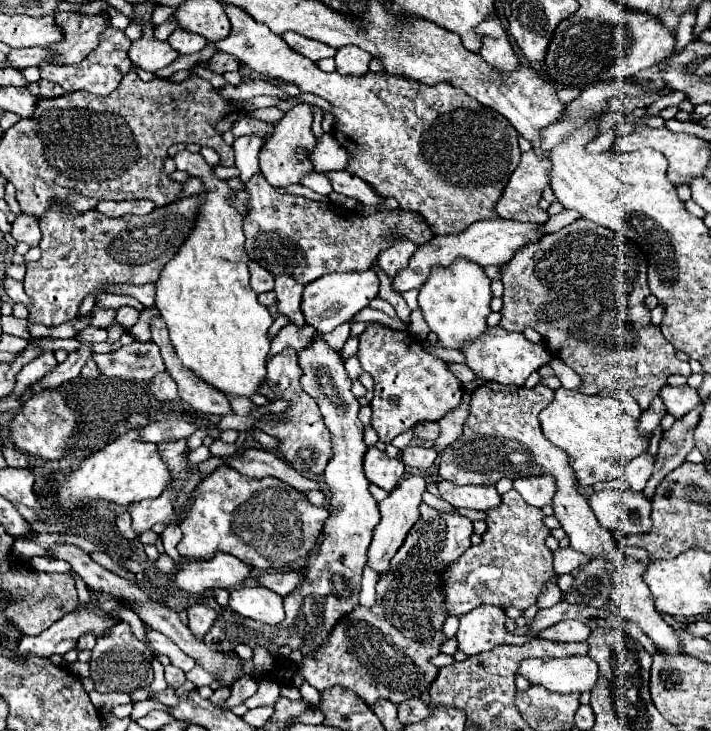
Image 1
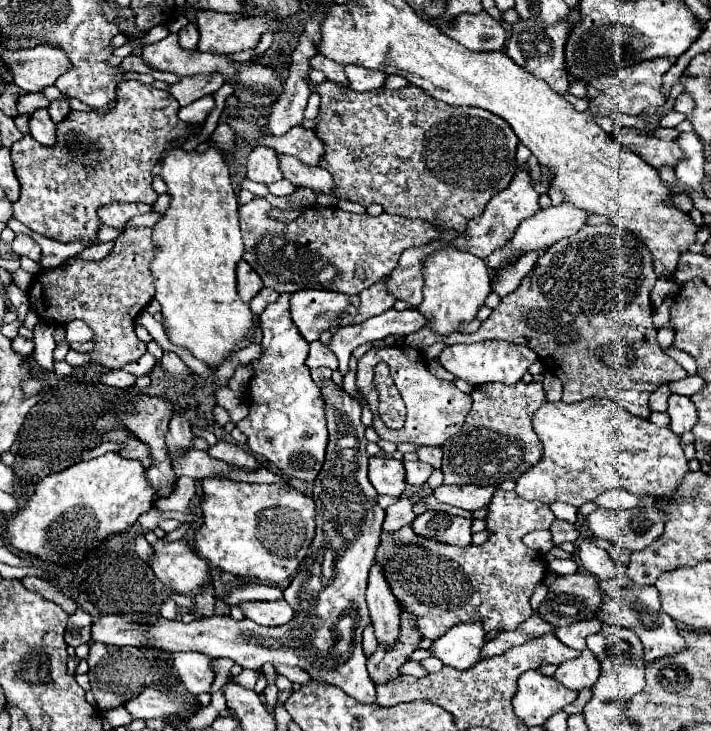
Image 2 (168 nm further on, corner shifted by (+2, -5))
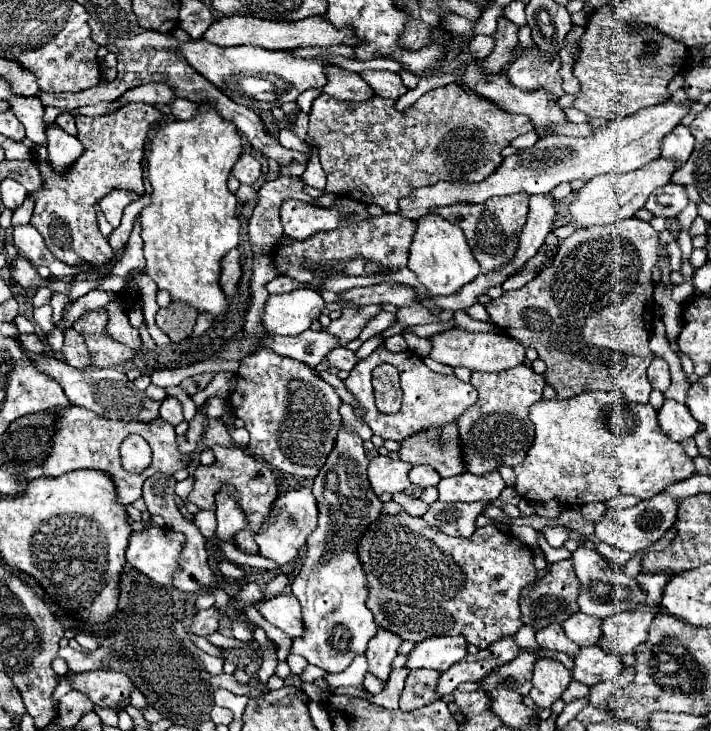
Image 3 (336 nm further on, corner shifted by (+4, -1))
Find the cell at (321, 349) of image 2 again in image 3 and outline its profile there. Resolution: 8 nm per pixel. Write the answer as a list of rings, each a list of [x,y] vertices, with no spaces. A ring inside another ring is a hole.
[[[335,348],[333,352],[327,354],[331,366],[339,368],[339,370],[347,370],[351,372],[355,368],[355,364],[359,362],[359,358],[355,356],[355,352],[351,352],[349,348]]]

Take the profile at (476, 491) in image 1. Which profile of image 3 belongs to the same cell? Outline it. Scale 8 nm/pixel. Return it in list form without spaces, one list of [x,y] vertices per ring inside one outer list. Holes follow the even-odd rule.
[[[489,472],[485,476],[459,474],[455,478],[445,478],[437,484],[439,500],[443,502],[477,502],[477,500],[495,500],[505,488],[499,472]]]

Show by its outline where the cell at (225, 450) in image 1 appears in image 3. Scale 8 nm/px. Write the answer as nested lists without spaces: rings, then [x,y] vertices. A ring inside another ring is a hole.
[[[213,446],[215,452],[215,464],[211,466],[203,466],[203,474],[195,474],[195,486],[187,498],[187,502],[199,506],[199,510],[215,510],[215,494],[221,490],[221,486],[231,486],[235,488],[233,498],[239,500],[237,504],[241,506],[241,510],[247,516],[249,526],[243,528],[241,532],[235,534],[235,546],[245,552],[245,554],[257,554],[259,546],[255,542],[255,534],[261,530],[263,522],[267,520],[267,512],[271,512],[273,502],[279,494],[279,486],[277,480],[273,476],[273,470],[269,464],[263,464],[259,460],[255,460],[253,456],[249,456],[245,450],[241,448],[223,448],[223,446]]]

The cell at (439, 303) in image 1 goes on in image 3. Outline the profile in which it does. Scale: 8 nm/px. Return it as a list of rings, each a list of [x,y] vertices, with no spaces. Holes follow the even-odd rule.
[[[429,214],[417,222],[413,244],[409,248],[409,270],[433,296],[449,296],[473,282],[481,268],[465,242],[463,230],[439,214]]]

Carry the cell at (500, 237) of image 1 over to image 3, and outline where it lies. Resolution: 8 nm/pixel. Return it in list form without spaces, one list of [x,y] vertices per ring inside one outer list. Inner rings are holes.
[[[657,158],[651,164],[637,168],[633,172],[627,174],[603,174],[603,176],[595,176],[591,178],[581,190],[577,200],[569,206],[571,212],[571,224],[581,224],[581,226],[595,226],[595,224],[615,224],[619,220],[631,218],[637,210],[643,208],[645,200],[649,198],[649,194],[665,184],[671,182],[671,174],[677,170],[673,160],[667,158]]]

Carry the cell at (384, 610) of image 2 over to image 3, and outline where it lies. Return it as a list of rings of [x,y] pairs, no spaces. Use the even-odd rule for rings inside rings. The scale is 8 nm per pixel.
[[[379,628],[377,636],[369,640],[367,644],[367,664],[369,664],[369,672],[373,676],[377,676],[381,682],[389,680],[391,674],[391,662],[397,656],[401,640],[397,636],[391,636],[391,632],[383,632]]]

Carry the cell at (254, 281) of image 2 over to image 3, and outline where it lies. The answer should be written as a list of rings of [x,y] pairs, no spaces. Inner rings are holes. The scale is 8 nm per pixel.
[[[233,248],[233,250],[229,250],[229,252],[223,256],[223,260],[221,260],[221,276],[219,276],[221,290],[223,290],[227,296],[235,296],[239,278],[241,278],[239,250]]]

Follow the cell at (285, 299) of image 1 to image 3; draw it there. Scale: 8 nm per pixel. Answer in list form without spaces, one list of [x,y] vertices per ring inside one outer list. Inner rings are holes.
[[[261,348],[259,352],[255,352],[255,356],[241,360],[236,377],[237,385],[235,392],[229,398],[229,404],[233,408],[233,416],[241,418],[251,434],[249,452],[285,474],[315,478],[323,468],[323,462],[327,460],[329,452],[333,450],[339,432],[341,398],[337,390],[325,380],[317,378],[307,364],[297,360],[287,360],[283,356],[275,356],[275,352],[267,352],[267,348]]]

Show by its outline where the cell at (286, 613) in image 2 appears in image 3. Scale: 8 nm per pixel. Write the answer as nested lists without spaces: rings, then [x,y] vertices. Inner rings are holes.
[[[279,594],[273,596],[261,604],[257,604],[257,610],[261,616],[277,626],[279,630],[287,632],[291,638],[303,636],[303,616],[301,616],[301,604],[295,594]]]

